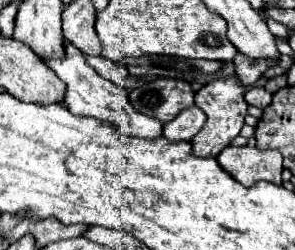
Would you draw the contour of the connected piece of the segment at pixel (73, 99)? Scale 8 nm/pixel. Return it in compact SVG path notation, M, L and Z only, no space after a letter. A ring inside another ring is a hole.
M63 39L63 45L65 45L65 57L53 59L53 61L43 61L43 63L49 69L53 69L55 75L67 85L65 103L67 103L67 109L73 115L95 117L95 119L99 119L103 123L113 123L121 133L131 135L131 137L147 137L147 139L153 139L153 137L159 137L161 135L163 125L157 119L145 117L145 115L137 113L131 107L127 93L119 85L103 79L101 75L97 75L97 71L91 65L87 65L85 53L79 53L79 49L75 49L75 45L69 45L69 41L65 41L65 39Z

